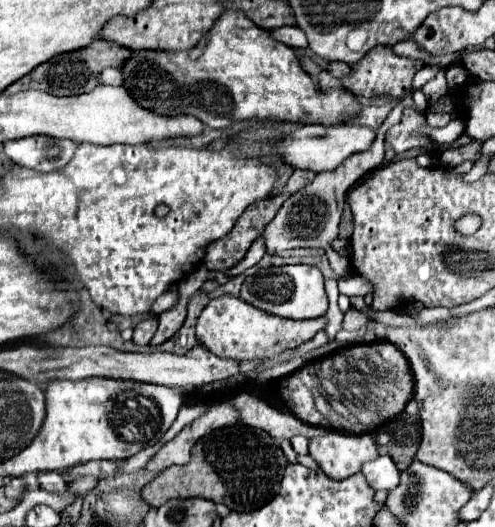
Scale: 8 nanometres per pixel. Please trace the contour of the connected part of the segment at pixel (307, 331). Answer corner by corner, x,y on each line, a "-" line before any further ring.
220,296
210,300
210,304
202,310
196,324
196,340
208,348
218,358
234,358
234,360
268,360
276,354
296,348
316,336
316,330
326,326
326,316
314,320
286,320
274,314
260,312
258,308
242,302
234,296

